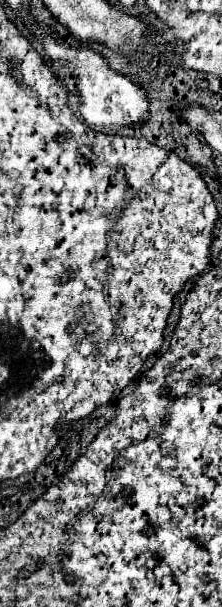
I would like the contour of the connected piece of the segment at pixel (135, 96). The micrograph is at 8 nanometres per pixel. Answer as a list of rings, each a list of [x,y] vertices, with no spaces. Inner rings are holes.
[[[43,35],[43,49],[53,61],[53,65],[69,69],[71,71],[71,83],[75,87],[75,93],[79,95],[79,113],[89,125],[99,125],[101,129],[123,129],[123,127],[137,127],[147,121],[149,115],[149,101],[145,91],[135,85],[127,75],[117,73],[109,67],[107,59],[93,53],[91,49],[83,51],[71,51],[69,45],[59,45],[49,35]]]

